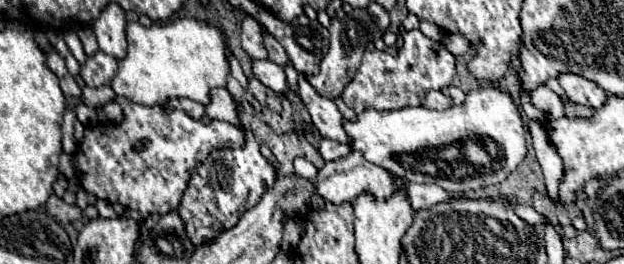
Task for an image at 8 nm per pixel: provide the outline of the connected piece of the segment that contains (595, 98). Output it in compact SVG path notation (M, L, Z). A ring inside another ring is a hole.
M561 74L557 80L563 86L563 90L567 92L567 96L577 104L583 104L583 106L589 106L589 108L597 110L607 100L607 94L595 82L583 78L583 76Z

